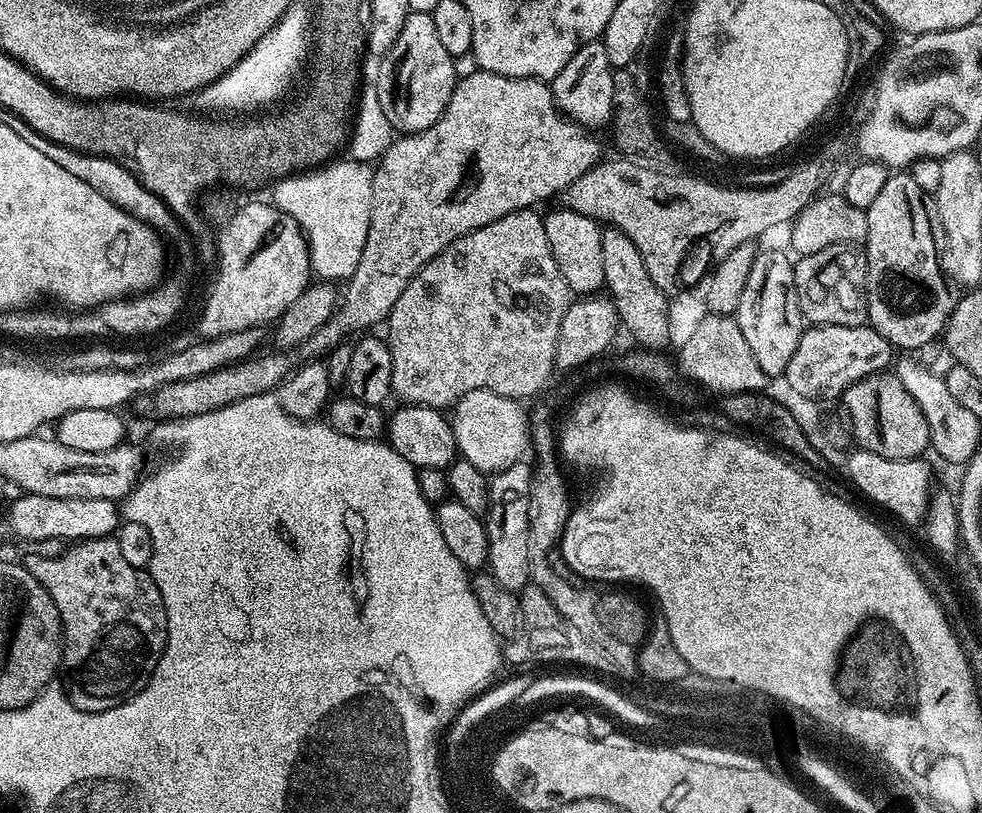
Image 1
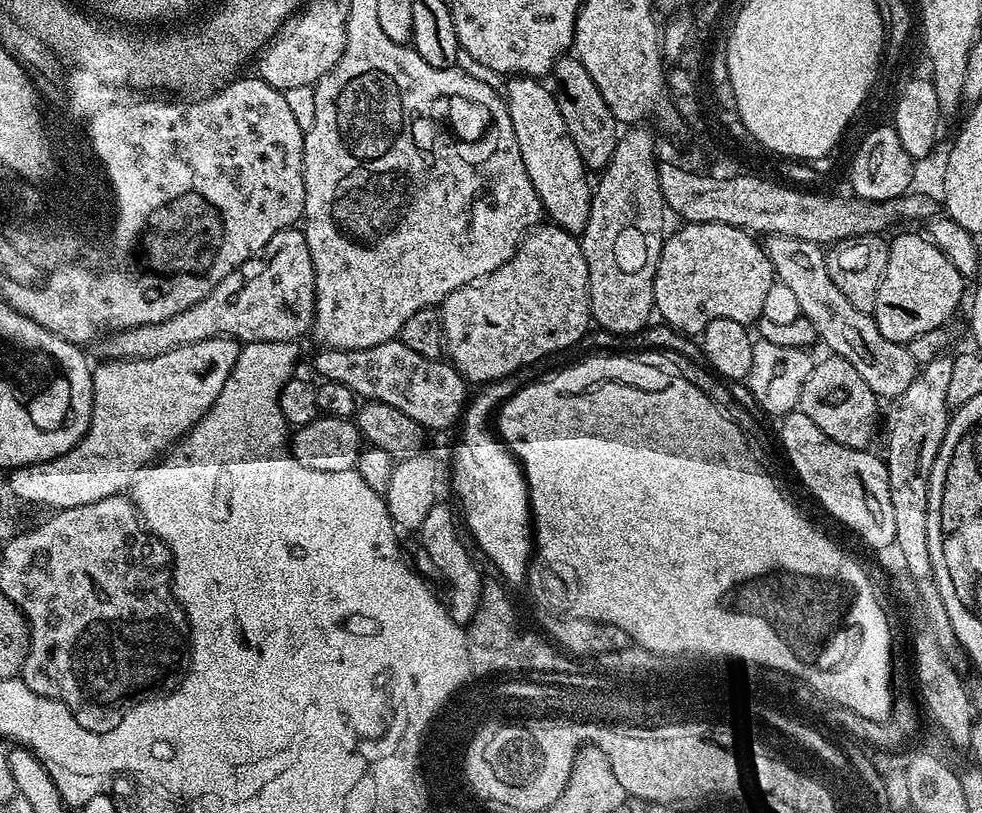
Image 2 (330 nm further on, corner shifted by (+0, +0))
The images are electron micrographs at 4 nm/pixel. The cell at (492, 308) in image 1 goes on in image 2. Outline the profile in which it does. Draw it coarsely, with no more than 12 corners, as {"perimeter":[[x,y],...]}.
{"perimeter":[[551,222],[438,311],[485,385],[593,323],[579,239]]}

